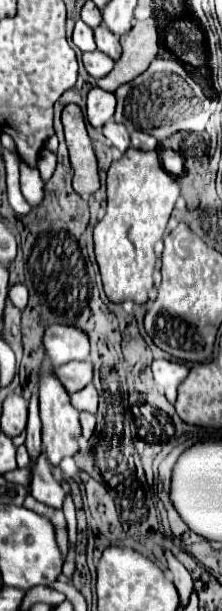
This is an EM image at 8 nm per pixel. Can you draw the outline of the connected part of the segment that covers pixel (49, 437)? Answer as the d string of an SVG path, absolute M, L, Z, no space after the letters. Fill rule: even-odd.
M47 367L41 371L41 381L39 381L39 411L41 411L41 436L42 446L47 459L53 467L59 465L59 461L67 455L75 455L79 451L77 439L81 435L81 425L79 422L79 411L71 405L71 397L67 389L61 387L61 381L55 379L53 367Z

